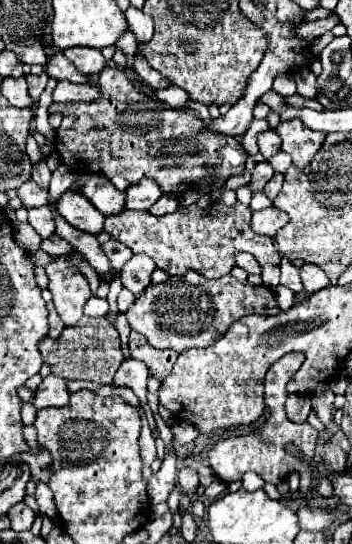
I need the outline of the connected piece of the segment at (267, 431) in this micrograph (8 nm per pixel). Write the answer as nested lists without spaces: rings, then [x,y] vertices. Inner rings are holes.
[[[288,352],[284,354],[280,360],[276,360],[268,374],[266,374],[266,390],[264,390],[264,400],[268,406],[268,416],[264,420],[262,426],[258,426],[256,430],[252,430],[248,436],[238,436],[238,438],[228,438],[228,440],[220,440],[210,452],[210,468],[214,472],[214,476],[222,482],[234,482],[240,480],[248,470],[256,472],[258,476],[262,476],[266,482],[270,484],[278,484],[282,482],[288,474],[298,472],[300,474],[300,494],[308,494],[308,490],[312,488],[312,456],[316,450],[316,442],[318,442],[318,430],[314,430],[308,422],[302,424],[294,424],[288,420],[284,404],[288,398],[286,392],[286,384],[290,382],[290,378],[298,372],[298,368],[302,366],[304,358],[300,352]],[[294,446],[300,456],[294,456],[288,448]]]

